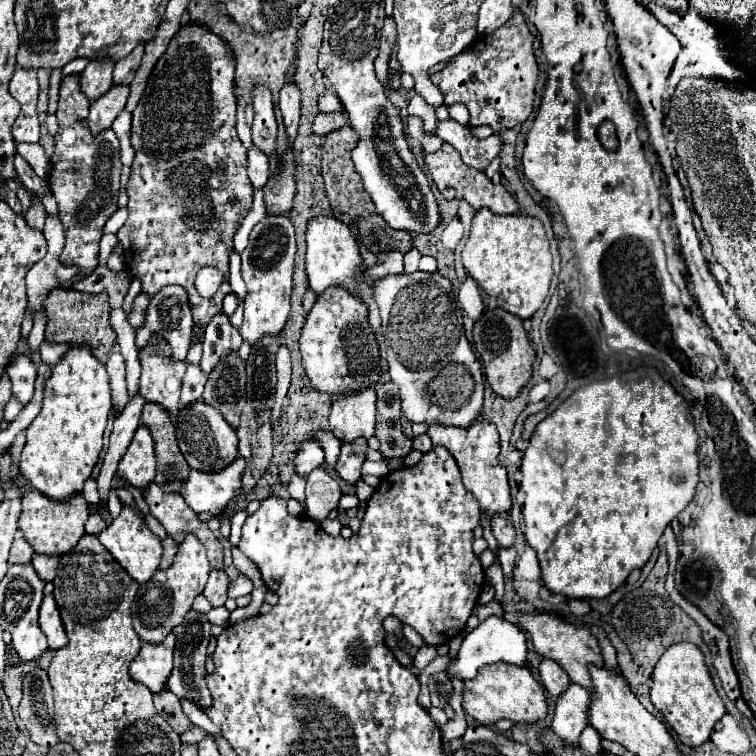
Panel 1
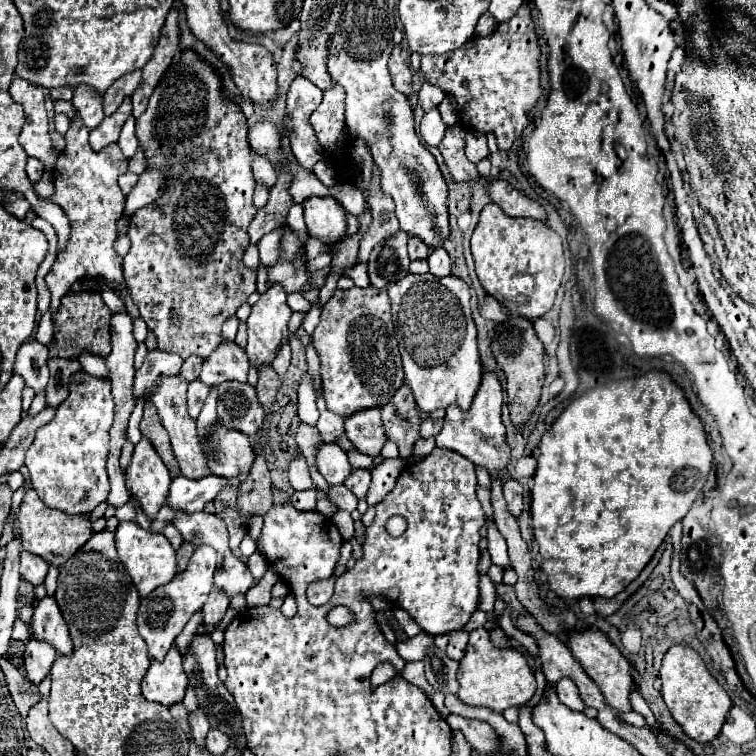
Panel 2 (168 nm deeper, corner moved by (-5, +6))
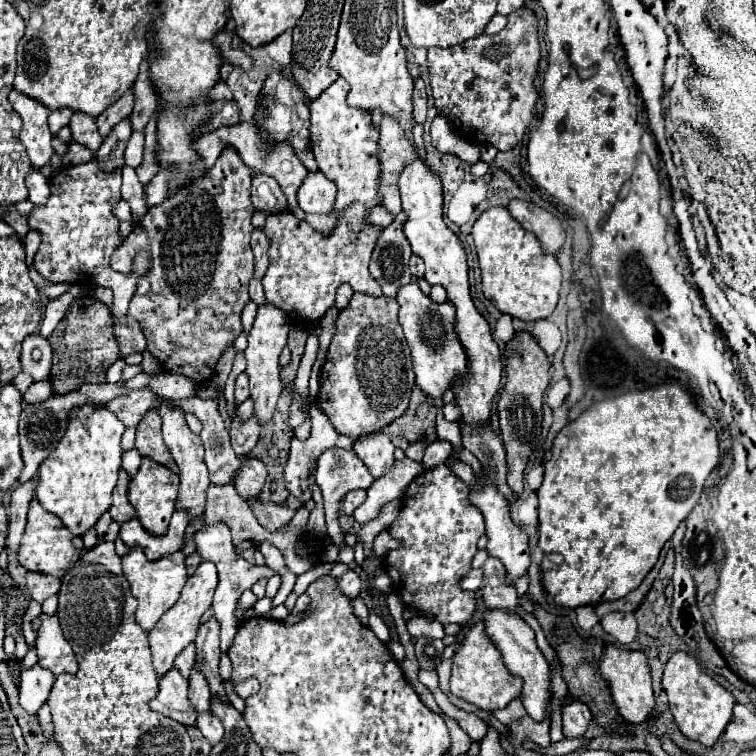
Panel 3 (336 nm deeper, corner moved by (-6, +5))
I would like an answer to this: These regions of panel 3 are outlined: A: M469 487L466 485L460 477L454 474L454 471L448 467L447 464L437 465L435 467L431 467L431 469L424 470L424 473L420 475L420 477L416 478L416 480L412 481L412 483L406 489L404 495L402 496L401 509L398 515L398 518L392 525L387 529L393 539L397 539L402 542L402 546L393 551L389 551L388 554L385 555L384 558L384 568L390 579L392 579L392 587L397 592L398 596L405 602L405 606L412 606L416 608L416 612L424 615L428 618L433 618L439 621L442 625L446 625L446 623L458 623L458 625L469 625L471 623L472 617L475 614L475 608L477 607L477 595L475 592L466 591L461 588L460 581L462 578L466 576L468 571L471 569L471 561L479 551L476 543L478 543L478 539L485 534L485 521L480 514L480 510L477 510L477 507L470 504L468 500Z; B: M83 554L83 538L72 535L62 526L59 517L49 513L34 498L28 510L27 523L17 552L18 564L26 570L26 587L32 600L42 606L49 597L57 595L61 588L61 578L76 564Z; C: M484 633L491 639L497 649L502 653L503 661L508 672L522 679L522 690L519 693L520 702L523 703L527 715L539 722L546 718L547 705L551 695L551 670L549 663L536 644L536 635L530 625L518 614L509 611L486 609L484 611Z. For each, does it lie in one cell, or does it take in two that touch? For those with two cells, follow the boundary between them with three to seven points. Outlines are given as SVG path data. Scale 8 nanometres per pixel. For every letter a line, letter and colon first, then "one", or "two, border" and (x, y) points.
A: one
B: two, border (27, 572), (42, 572), (60, 578)
C: one

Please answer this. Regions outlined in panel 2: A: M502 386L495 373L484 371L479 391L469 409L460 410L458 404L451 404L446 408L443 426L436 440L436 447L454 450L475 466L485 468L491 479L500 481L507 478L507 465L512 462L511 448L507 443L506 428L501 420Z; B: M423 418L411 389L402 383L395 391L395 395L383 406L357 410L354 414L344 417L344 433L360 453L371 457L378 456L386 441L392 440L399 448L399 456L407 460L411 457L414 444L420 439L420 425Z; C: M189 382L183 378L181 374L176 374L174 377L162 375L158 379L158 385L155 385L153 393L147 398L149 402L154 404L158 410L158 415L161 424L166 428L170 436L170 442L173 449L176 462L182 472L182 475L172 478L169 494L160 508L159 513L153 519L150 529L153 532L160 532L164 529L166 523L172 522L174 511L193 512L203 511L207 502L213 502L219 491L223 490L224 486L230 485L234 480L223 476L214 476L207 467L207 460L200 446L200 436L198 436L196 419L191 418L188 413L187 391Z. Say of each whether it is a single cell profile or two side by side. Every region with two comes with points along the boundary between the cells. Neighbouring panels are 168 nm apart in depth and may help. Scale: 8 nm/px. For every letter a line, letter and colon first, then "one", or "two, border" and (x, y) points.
A: one
B: two, border (380, 407), (380, 419), (388, 439)
C: two, border (212, 473), (196, 478), (181, 475)

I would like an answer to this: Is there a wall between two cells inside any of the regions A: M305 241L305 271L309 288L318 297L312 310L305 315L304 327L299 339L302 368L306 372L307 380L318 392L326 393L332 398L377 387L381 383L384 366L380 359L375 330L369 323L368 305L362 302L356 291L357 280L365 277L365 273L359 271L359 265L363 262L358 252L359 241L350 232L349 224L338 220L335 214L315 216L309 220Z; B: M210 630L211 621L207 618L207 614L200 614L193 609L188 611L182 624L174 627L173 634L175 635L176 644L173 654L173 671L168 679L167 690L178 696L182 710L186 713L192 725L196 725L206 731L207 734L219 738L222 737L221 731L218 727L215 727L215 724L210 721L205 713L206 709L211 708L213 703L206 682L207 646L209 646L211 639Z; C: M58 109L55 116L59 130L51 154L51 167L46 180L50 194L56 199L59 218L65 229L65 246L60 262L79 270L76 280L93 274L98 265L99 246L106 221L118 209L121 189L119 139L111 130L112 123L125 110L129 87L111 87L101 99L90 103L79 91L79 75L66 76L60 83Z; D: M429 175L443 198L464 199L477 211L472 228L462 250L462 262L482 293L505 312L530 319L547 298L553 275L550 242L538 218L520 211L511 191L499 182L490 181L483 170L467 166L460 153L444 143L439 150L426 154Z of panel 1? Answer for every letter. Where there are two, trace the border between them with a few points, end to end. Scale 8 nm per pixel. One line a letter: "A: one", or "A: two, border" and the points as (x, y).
A: two, border (317, 296), (333, 285), (341, 286), (357, 296)
B: two, border (181, 701), (187, 699), (204, 711)
C: two, border (90, 103), (87, 115), (89, 131), (95, 135), (107, 128), (110, 129)
D: two, border (477, 211), (482, 207), (487, 207), (499, 214), (519, 212)

